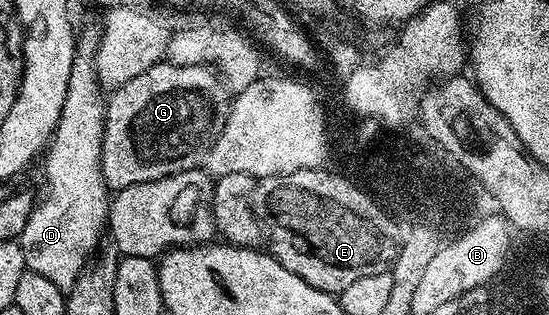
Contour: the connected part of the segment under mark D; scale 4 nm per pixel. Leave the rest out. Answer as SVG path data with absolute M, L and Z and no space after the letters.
M84 57L77 58L72 65L60 123L46 151L48 192L41 203L39 200L35 204L18 240L25 268L42 273L42 277L63 289L75 286L84 268L97 254L100 238L106 235L110 189L104 183L102 170L106 112L106 95L103 93L95 62L88 60L87 63Z

